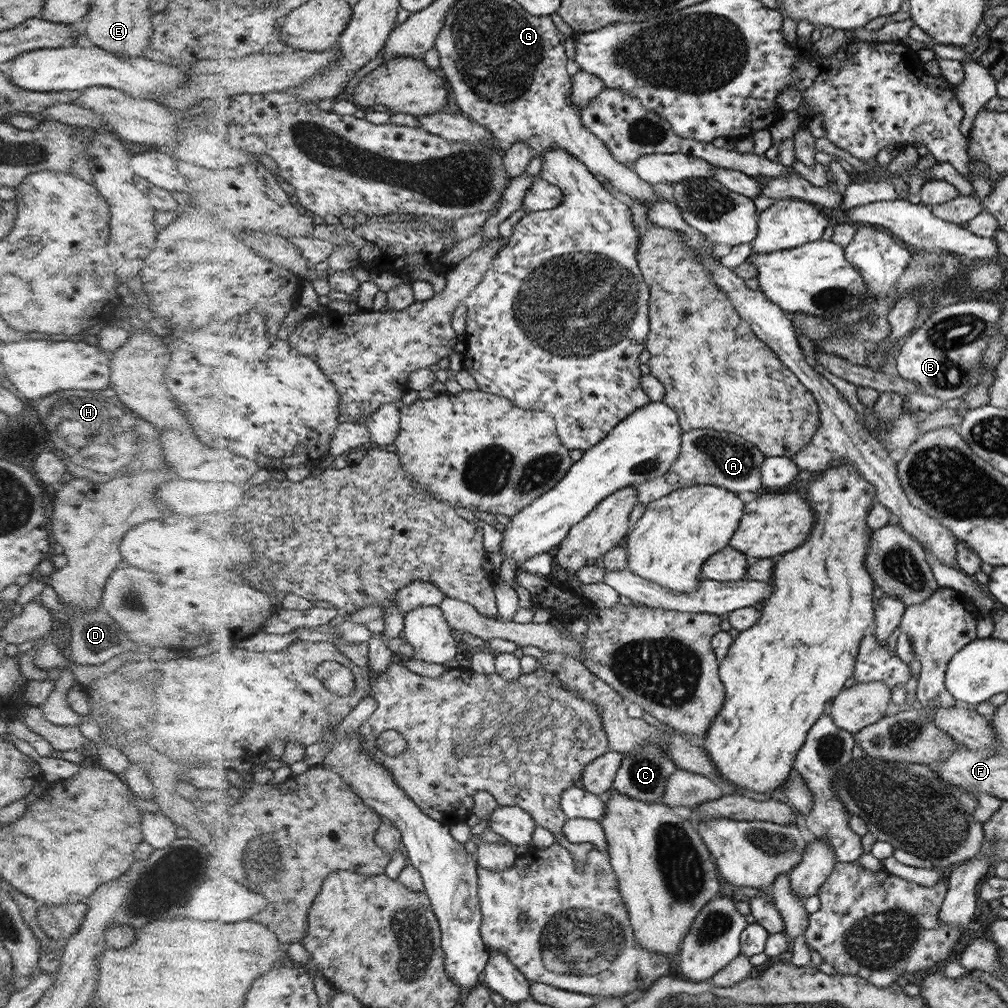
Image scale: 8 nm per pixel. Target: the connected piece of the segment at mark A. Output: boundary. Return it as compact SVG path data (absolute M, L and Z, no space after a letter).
M712 429L685 432L679 457L668 472L636 486L638 504L647 507L672 491L699 484L724 487L736 493L754 492L763 486L761 468L765 460L766 455L740 435Z

